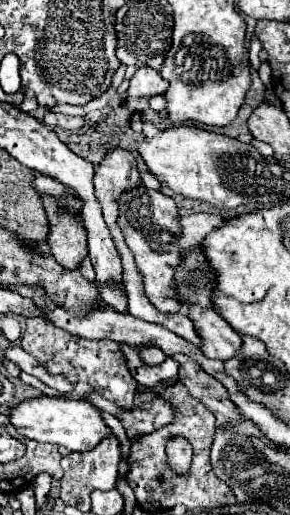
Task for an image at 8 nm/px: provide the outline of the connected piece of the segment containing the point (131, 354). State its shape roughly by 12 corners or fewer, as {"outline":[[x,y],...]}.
{"outline":[[121,343],[121,351],[127,359],[127,369],[133,371],[145,365],[139,357],[147,347],[129,347],[127,343]]}

